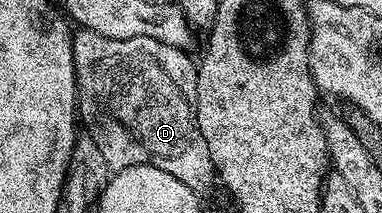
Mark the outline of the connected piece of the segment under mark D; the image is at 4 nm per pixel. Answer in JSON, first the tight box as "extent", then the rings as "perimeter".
{"extent":[72,29,216,196],"perimeter":[[[79,29],[74,34],[72,60],[76,72],[78,89],[78,117],[85,133],[96,140],[104,160],[111,171],[117,172],[133,166],[155,166],[164,168],[164,172],[176,176],[176,180],[188,184],[192,192],[199,196],[205,190],[216,186],[216,171],[208,144],[200,136],[200,124],[196,112],[196,80],[198,67],[195,59],[189,58],[186,50],[177,50],[174,46],[148,36],[131,38],[105,38],[91,30]]]}

